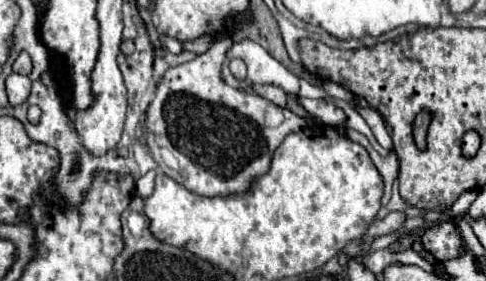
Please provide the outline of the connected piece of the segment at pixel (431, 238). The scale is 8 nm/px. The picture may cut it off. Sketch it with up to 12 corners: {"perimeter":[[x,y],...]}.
{"perimeter":[[453,219],[427,227],[423,247],[441,263],[465,255]]}

